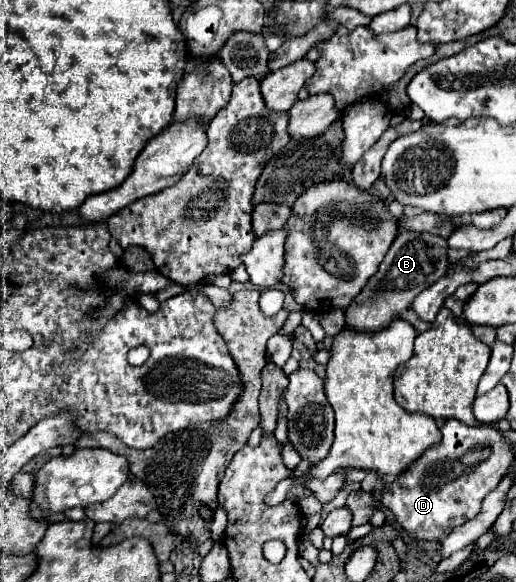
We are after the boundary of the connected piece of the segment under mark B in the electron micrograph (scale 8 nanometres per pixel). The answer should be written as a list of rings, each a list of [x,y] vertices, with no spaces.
[[[401,232],[393,240],[385,260],[379,264],[377,274],[369,278],[365,288],[353,298],[345,312],[345,326],[355,332],[379,332],[387,328],[399,314],[411,306],[413,298],[445,276],[449,268],[447,260],[447,240],[433,234],[419,234],[419,232]]]

